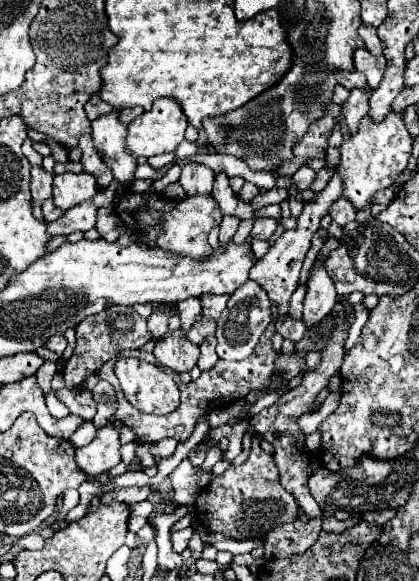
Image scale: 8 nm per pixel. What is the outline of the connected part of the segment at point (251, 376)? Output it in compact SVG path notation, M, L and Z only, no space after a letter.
M274 322L268 326L268 332L262 334L258 346L254 348L254 354L242 362L226 362L226 360L218 360L210 370L202 372L196 380L188 382L188 384L180 384L180 392L182 392L182 402L180 406L166 414L166 416L154 416L154 414L144 414L140 410L136 410L128 400L120 400L118 410L114 414L114 418L118 422L124 422L126 426L132 428L132 432L136 434L136 440L142 444L154 444L160 442L162 438L174 438L176 442L186 442L196 424L200 422L200 418L204 418L206 414L210 414L212 410L216 410L218 406L224 406L232 400L240 400L246 398L252 390L262 390L268 388L274 376L274 362L278 358L278 350L272 348L272 336L276 334Z

